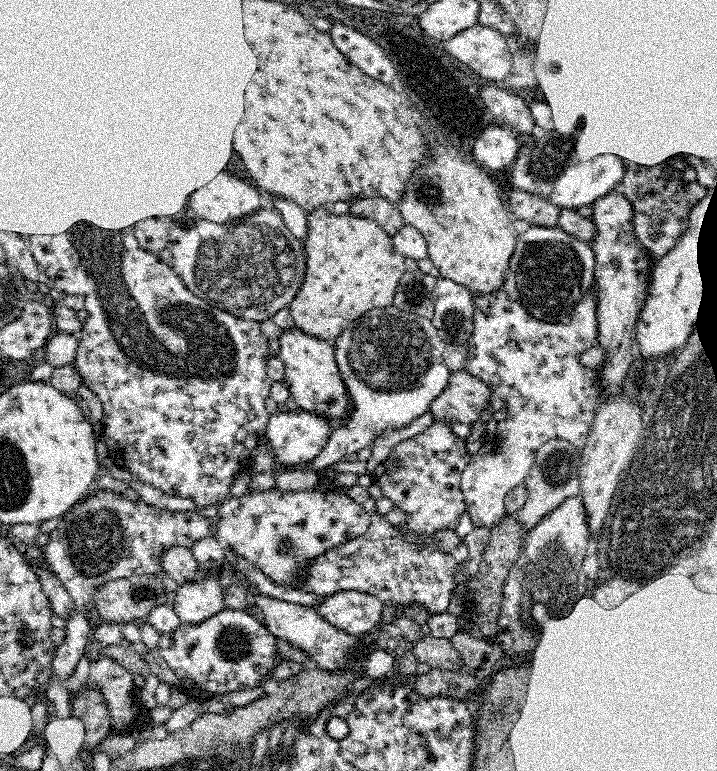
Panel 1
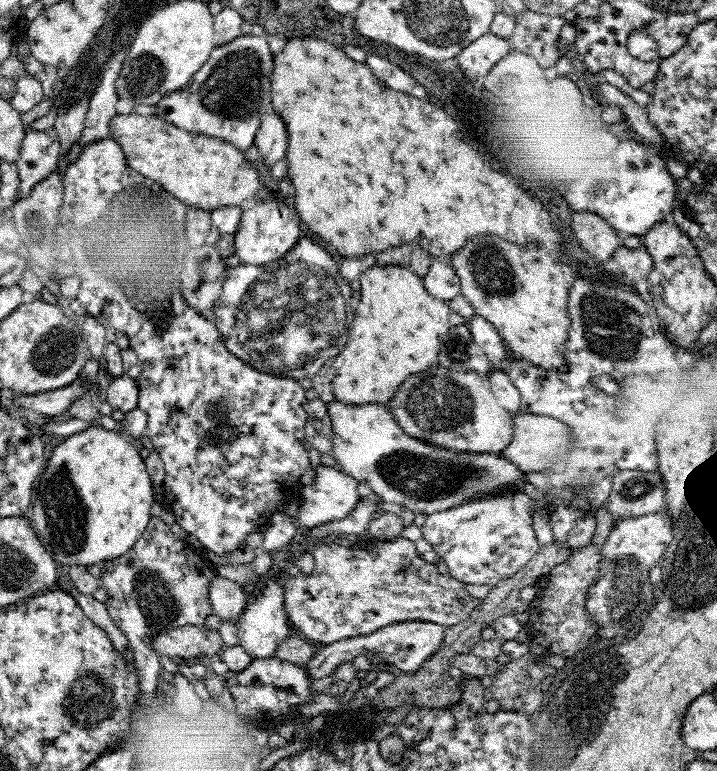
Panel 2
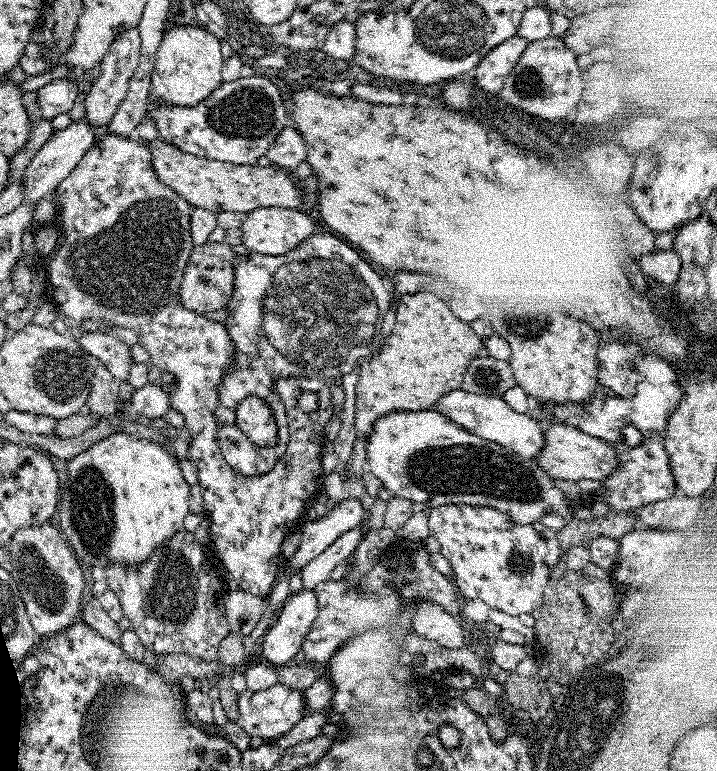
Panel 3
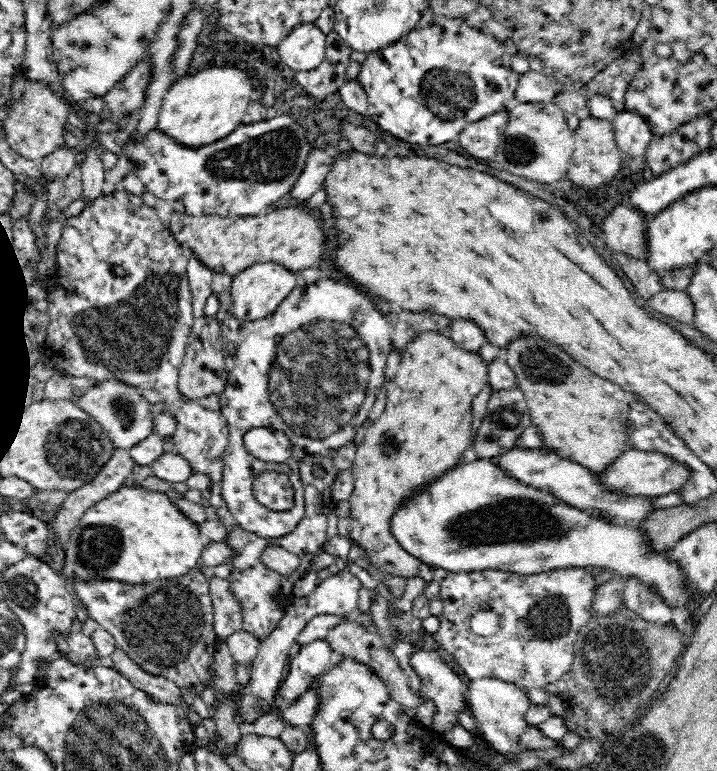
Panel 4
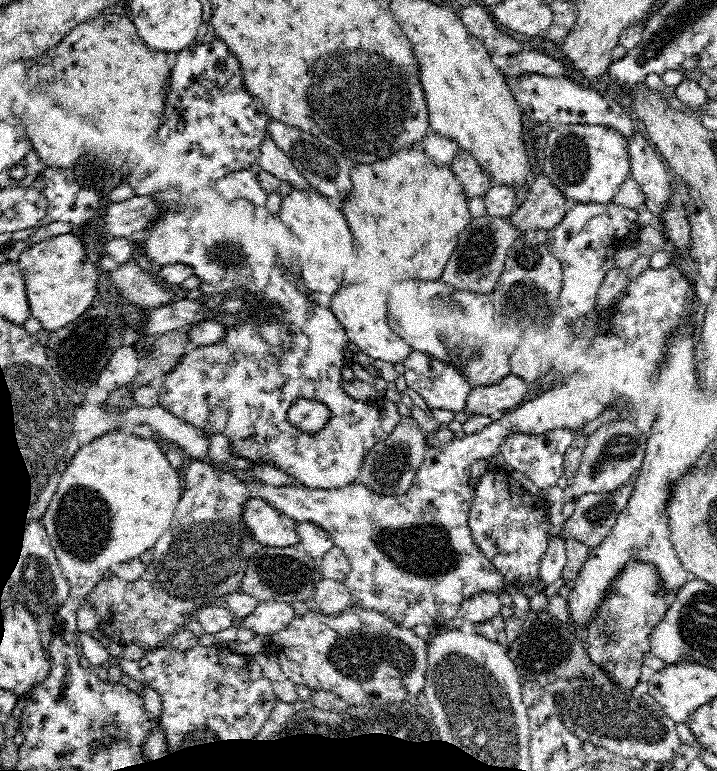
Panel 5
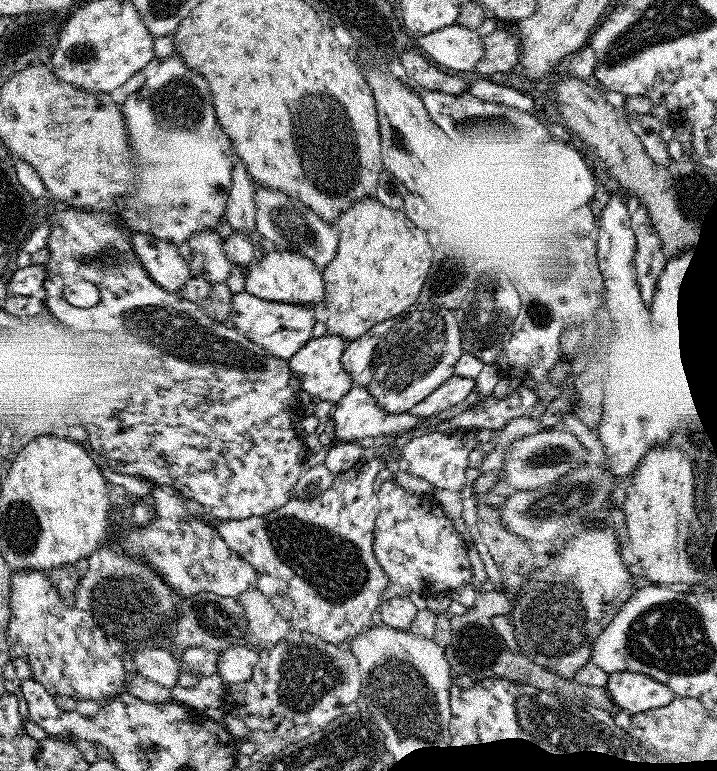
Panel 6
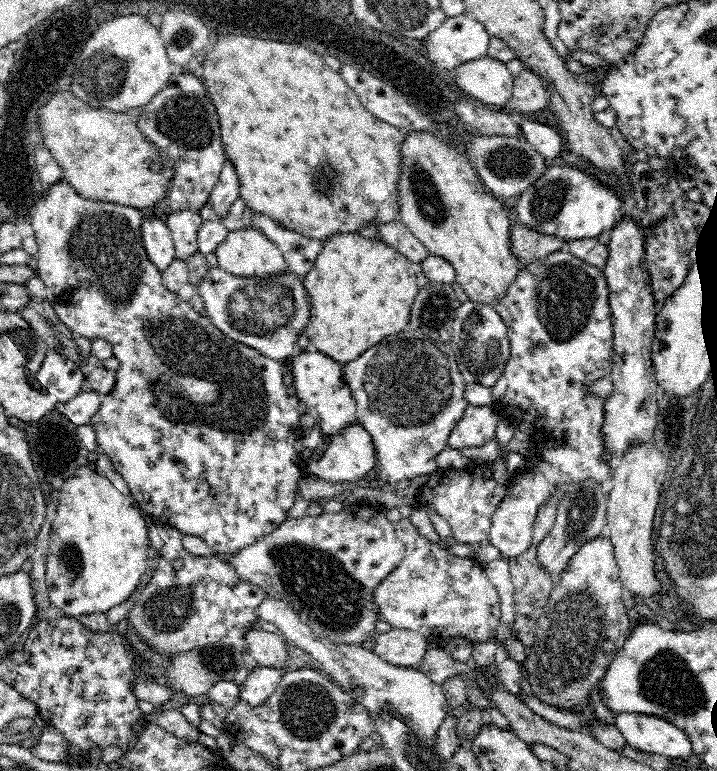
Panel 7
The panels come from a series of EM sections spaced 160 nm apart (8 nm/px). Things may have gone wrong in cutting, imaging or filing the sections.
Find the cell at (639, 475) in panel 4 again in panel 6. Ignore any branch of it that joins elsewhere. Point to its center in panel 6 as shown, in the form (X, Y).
(451, 393)

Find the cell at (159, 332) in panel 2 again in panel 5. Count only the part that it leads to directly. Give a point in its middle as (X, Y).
(290, 347)

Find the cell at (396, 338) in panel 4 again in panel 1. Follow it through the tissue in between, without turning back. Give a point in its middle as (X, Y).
(379, 210)

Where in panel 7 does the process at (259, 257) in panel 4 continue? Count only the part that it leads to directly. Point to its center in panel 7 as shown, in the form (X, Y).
(105, 158)

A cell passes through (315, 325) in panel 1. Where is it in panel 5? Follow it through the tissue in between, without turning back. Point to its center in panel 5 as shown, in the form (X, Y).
(407, 218)

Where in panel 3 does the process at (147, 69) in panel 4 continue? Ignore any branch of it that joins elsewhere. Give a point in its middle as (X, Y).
(107, 94)

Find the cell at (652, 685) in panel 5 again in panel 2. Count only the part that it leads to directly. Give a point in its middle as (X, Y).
(709, 726)

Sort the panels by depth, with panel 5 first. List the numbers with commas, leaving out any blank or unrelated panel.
5, 6, 7, 1, 2, 3, 4

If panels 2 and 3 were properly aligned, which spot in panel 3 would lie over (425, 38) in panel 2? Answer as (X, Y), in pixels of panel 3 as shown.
(444, 46)

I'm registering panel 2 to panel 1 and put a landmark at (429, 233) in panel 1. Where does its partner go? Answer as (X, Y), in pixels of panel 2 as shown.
(471, 268)

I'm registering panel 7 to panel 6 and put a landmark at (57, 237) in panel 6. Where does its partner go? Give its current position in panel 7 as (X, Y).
(71, 231)

